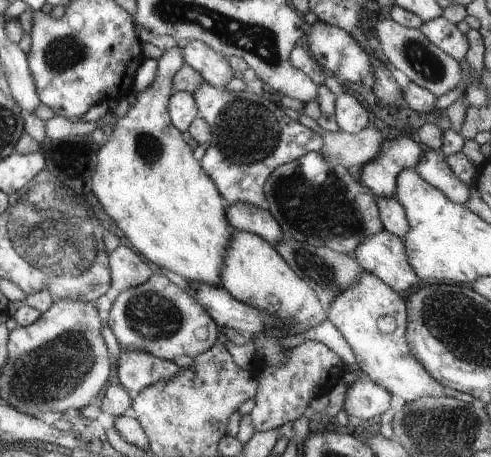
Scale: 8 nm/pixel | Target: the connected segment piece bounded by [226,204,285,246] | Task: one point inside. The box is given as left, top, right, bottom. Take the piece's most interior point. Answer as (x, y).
(243, 217)

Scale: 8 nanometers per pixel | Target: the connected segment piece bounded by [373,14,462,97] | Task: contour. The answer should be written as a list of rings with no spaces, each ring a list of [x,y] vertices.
[[[387,14],[378,18],[373,32],[380,42],[385,57],[394,68],[401,70],[417,86],[430,90],[441,97],[456,90],[462,81],[460,64],[447,56],[439,47],[432,45],[430,40],[419,29],[410,29],[393,22]]]

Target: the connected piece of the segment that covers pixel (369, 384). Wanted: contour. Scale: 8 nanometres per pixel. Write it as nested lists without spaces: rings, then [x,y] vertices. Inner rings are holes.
[[[361,375],[348,387],[345,397],[342,408],[346,410],[346,414],[368,420],[390,410],[392,392],[382,384],[376,384],[374,380]]]

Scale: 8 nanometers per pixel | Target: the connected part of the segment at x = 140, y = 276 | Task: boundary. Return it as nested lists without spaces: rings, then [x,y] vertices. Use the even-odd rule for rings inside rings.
[[[122,243],[114,252],[110,252],[111,288],[119,293],[144,284],[153,276],[148,262],[144,262],[144,258],[136,253],[132,248],[128,248],[127,243]]]

